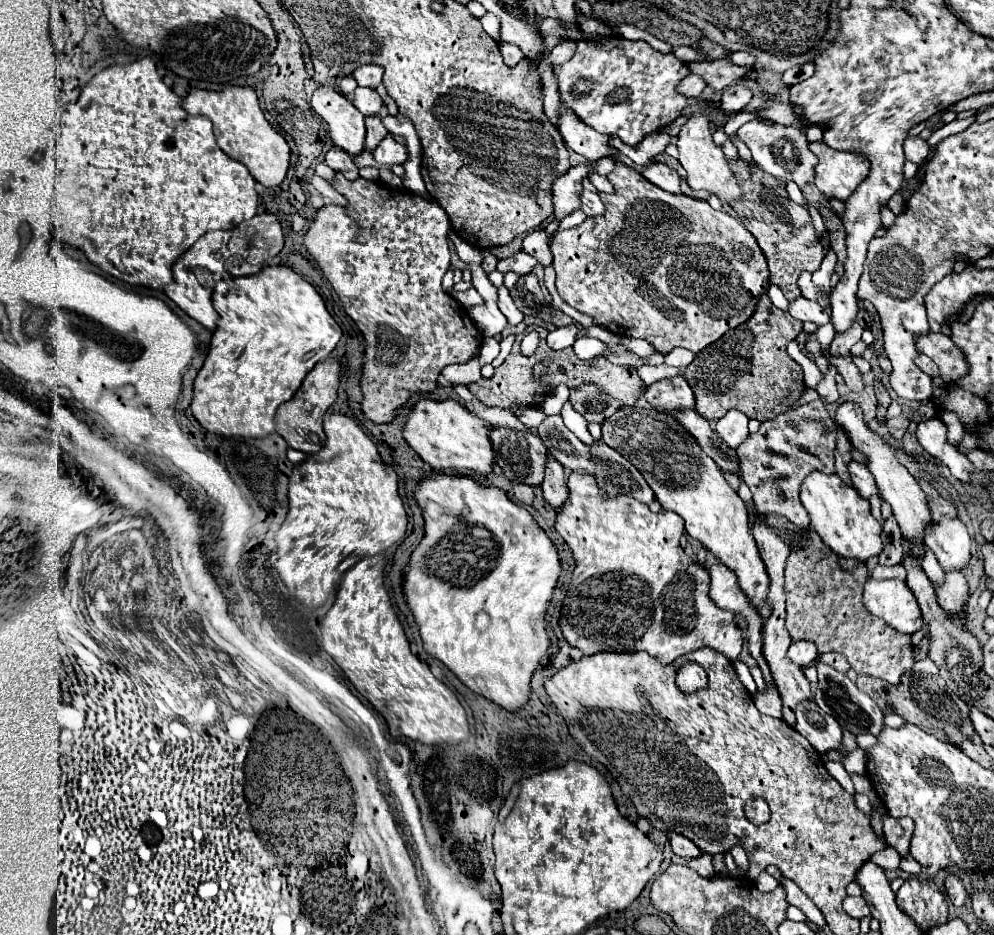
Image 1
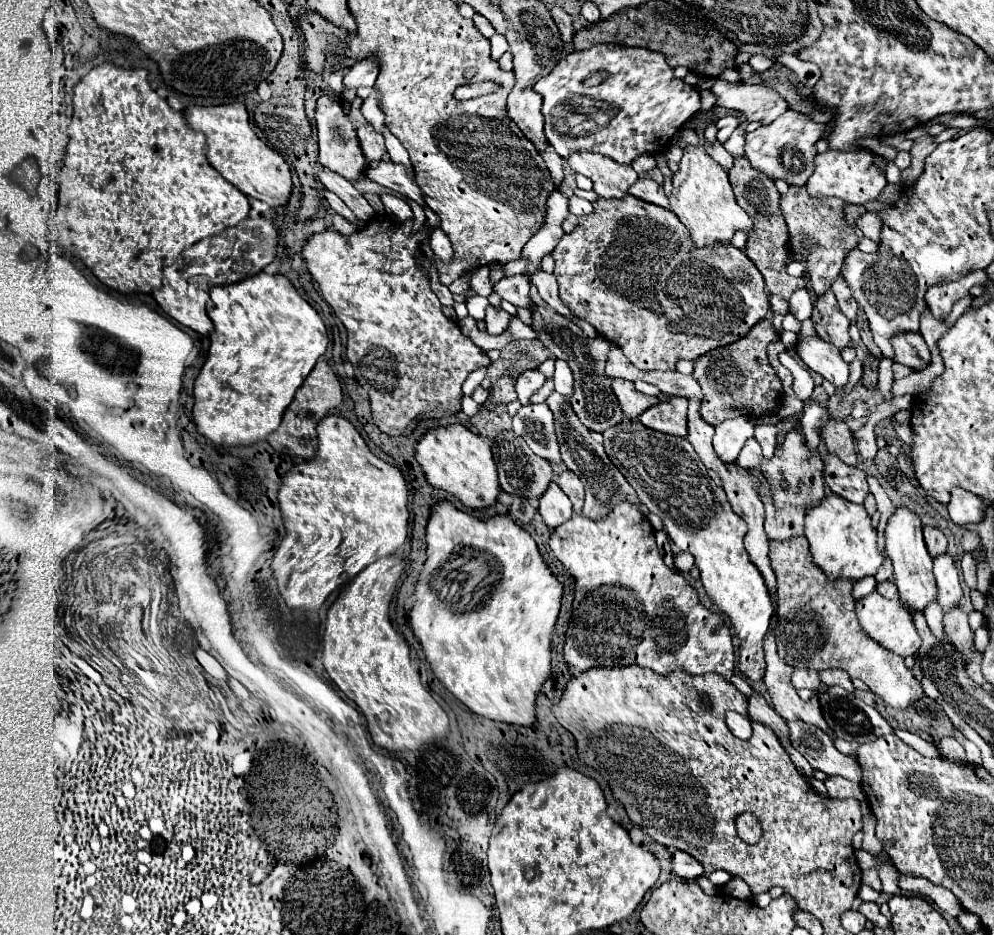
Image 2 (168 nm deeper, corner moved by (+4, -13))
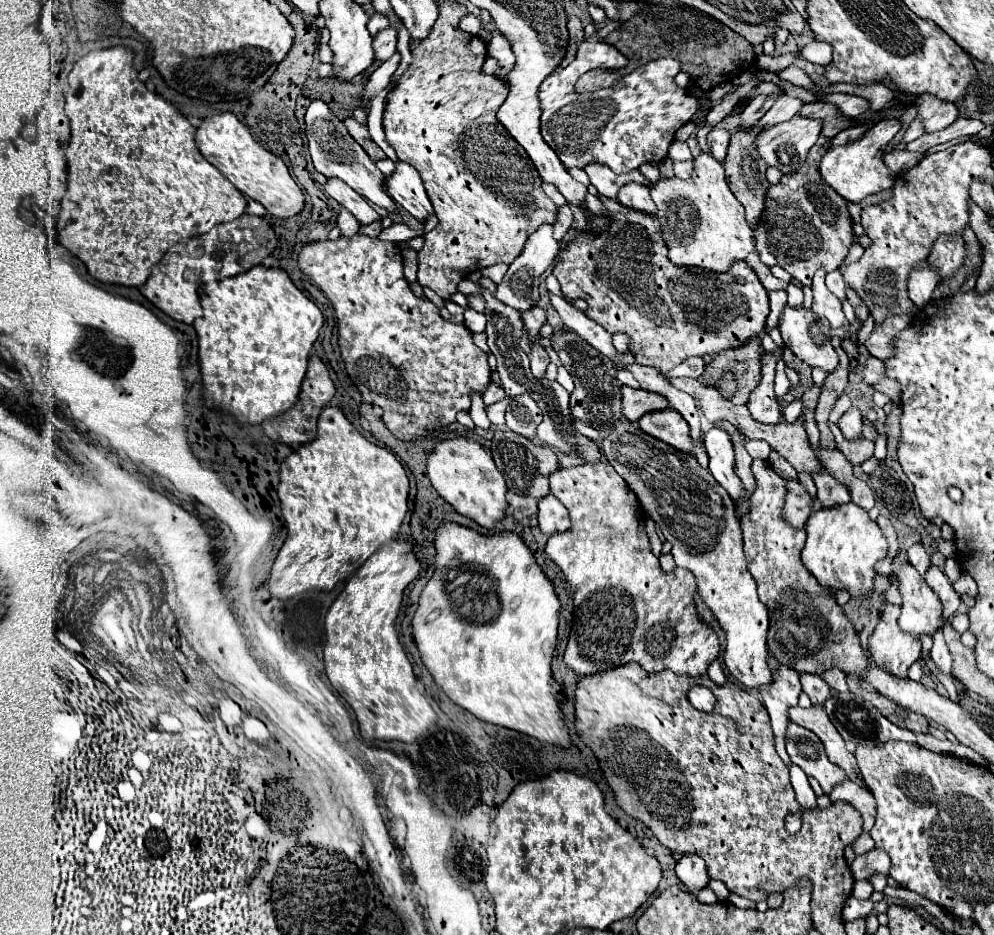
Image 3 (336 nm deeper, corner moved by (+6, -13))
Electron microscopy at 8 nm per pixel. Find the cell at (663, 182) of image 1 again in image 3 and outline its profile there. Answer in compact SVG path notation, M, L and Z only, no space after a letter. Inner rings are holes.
M626 183L618 193L618 201L622 205L638 209L642 213L652 213L652 215L656 213L656 205L650 197L650 189L640 183Z

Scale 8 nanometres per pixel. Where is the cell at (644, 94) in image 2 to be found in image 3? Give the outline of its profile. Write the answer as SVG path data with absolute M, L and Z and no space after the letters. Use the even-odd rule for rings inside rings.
M584 41L578 47L574 61L568 67L550 73L538 89L542 103L542 137L568 169L582 169L588 163L604 163L614 173L628 173L642 163L658 163L666 157L674 133L698 111L698 99L674 83L676 73L680 73L680 63L670 57L634 69L610 89L586 95L574 91L574 83L584 71L618 67L618 59L620 53L616 47L602 41Z

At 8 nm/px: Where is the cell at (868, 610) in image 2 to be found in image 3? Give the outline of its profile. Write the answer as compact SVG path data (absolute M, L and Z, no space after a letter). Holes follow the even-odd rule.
M884 603L880 611L878 625L868 639L868 651L872 661L896 677L906 677L908 667L920 659L922 645L918 637L904 633L898 627L900 607L892 603Z

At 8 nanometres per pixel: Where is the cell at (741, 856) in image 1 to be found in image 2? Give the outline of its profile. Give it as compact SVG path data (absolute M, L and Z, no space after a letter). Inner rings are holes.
M732 877L726 885L724 885L724 891L728 895L732 895L734 899L740 899L740 901L752 901L752 891L748 885L744 885L742 881L738 881L736 877Z

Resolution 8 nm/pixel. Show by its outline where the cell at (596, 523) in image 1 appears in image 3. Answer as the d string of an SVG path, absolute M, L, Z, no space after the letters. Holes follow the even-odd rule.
M608 463L580 465L552 473L550 491L566 505L572 519L572 527L568 531L550 535L546 543L546 555L562 569L574 597L574 623L564 663L580 677L616 669L630 661L640 663L646 671L670 669L676 675L704 675L720 653L718 635L698 615L694 603L696 581L693 574L682 567L676 567L672 573L662 571L644 531L640 503L632 489L628 489L626 481Z

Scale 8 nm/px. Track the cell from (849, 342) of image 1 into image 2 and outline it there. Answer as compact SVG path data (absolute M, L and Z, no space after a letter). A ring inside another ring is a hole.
M828 289L824 295L818 297L816 307L818 307L820 315L822 315L822 319L816 323L816 333L820 337L826 337L826 341L836 345L838 349L844 349L848 345L848 341L850 341L850 335L848 335L850 321L840 311L832 289Z

